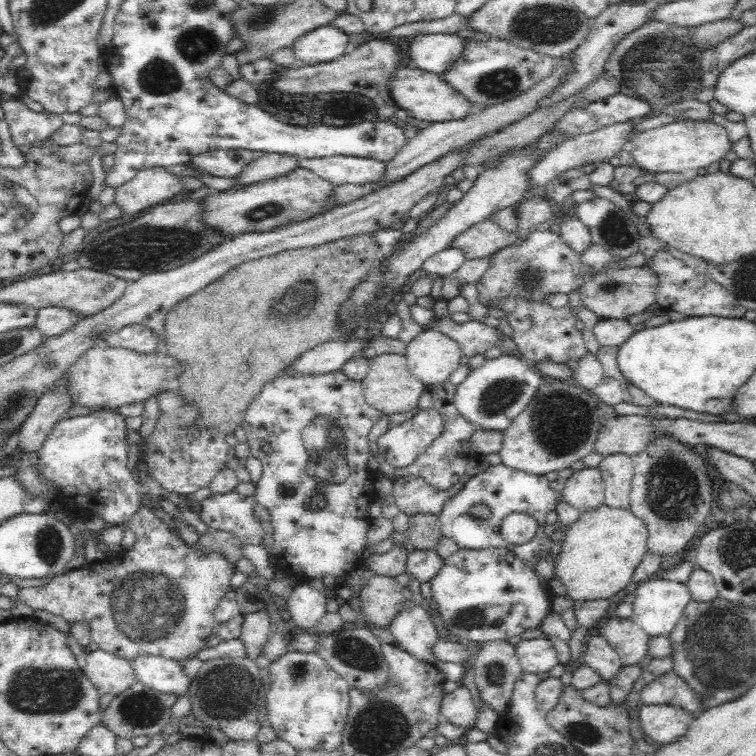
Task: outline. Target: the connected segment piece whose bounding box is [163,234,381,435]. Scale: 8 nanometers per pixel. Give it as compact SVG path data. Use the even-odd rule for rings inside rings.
M358 234L356 236L348 236L338 240L333 240L326 244L321 244L315 247L298 248L292 250L285 250L278 252L272 256L263 256L256 260L247 260L245 263L239 264L234 268L231 268L226 274L219 276L214 282L208 284L204 288L201 288L198 292L188 296L185 300L177 302L172 310L168 312L165 322L165 340L163 344L163 351L168 356L173 356L179 362L185 362L189 368L186 368L186 372L182 372L182 376L178 376L176 380L177 390L182 395L182 398L186 402L192 403L198 407L199 421L197 422L197 428L217 428L222 434L234 433L236 427L243 422L243 416L245 410L249 407L249 404L260 394L263 386L266 382L273 381L286 366L290 366L299 356L302 356L304 352L309 351L314 346L329 341L336 335L336 328L338 322L338 310L340 305L346 302L353 288L361 283L361 280L370 272L374 260L380 258L380 246L371 234ZM300 280L314 280L312 286L316 286L316 292L314 292L314 302L312 302L312 312L306 316L306 318L296 318L296 320L274 320L270 316L270 306L276 298L280 298L282 294L288 292L288 288L292 288L292 282L300 282Z

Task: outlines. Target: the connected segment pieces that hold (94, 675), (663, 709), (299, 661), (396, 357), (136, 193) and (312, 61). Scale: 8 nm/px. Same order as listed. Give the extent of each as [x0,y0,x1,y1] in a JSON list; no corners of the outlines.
[[83,650,137,696],[639,705,696,745],[262,651,350,751],[361,353,425,414],[114,167,184,218],[293,25,351,65]]

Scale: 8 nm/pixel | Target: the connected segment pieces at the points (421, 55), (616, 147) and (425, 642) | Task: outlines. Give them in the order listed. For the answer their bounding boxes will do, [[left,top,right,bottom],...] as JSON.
[[402,33,465,75],[528,120,636,185],[388,601,439,664]]

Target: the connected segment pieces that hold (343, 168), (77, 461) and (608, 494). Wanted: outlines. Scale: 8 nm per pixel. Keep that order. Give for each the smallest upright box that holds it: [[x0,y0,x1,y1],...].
[[298,156,386,186],[34,409,142,526],[598,453,634,508]]

